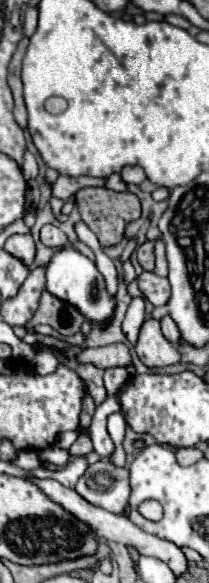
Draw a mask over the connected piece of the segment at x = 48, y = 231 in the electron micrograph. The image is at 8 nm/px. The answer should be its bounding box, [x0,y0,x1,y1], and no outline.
[41,224,71,248]

